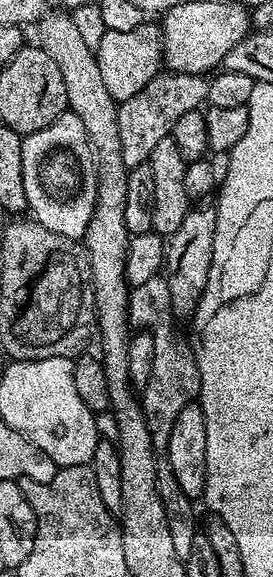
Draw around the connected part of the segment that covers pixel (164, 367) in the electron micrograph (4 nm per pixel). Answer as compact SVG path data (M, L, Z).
M157 274L148 281L133 286L128 292L128 321L133 328L150 329L154 337L154 369L150 373L150 381L142 389L142 406L144 420L150 429L152 444L156 450L156 484L166 509L166 521L170 525L170 537L174 541L174 553L188 560L194 549L194 537L198 534L196 515L192 512L193 500L178 489L178 481L170 469L168 460L168 442L170 432L174 429L174 420L186 404L193 402L200 393L200 374L196 364L196 352L193 344L188 343L176 332L172 324L174 312L170 301L170 285L163 274Z

